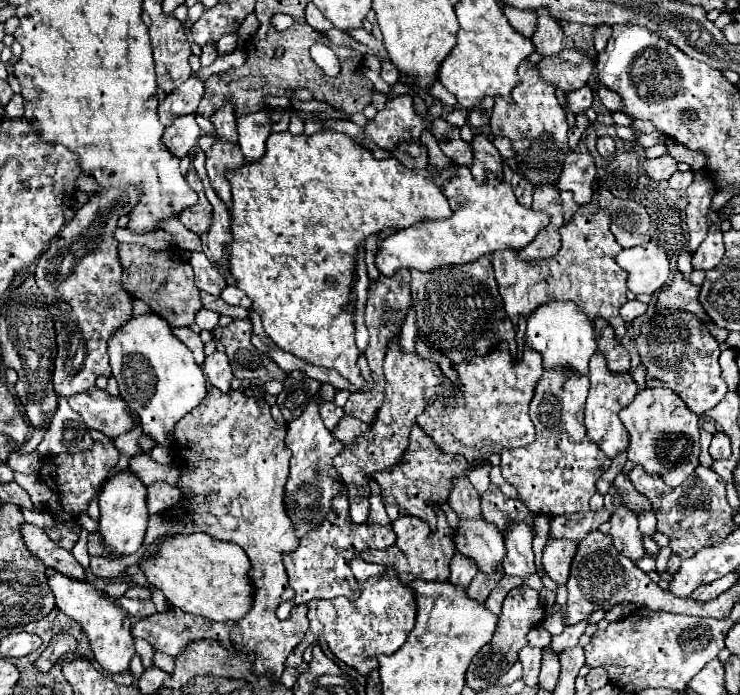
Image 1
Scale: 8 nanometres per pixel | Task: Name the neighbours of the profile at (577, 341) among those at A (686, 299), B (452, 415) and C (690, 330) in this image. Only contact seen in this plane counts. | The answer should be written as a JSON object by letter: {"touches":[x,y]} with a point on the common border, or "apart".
{"A":"apart","B":{"touches":[539,353]},"C":"apart"}

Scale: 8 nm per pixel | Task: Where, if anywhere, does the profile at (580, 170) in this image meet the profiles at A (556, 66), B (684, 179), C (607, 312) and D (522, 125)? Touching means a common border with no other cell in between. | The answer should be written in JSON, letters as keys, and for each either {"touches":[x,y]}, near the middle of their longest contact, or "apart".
{"A":"apart","B":"apart","C":{"touches":[592,195]},"D":{"touches":[561,167]}}

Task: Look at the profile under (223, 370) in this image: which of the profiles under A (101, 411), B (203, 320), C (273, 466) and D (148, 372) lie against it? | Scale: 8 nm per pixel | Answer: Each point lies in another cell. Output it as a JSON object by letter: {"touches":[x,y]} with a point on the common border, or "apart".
{"A":"apart","B":"apart","C":{"touches":[219,388]},"D":{"touches":[204,375]}}

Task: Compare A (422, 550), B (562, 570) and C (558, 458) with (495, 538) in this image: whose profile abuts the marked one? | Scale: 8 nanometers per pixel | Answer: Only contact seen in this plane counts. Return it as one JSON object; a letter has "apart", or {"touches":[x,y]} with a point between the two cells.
{"A":{"touches":[453,542]},"B":"apart","C":"apart"}

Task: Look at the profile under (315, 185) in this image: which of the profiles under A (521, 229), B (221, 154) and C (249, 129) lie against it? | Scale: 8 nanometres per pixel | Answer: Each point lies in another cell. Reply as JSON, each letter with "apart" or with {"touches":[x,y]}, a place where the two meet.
{"A":{"touches":[433,219]},"B":{"touches":[229,182]},"C":{"touches":[264,150]}}

